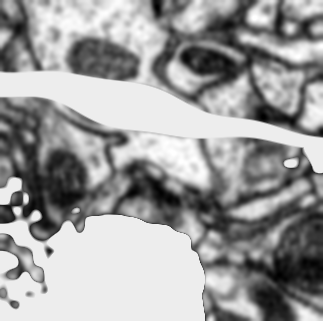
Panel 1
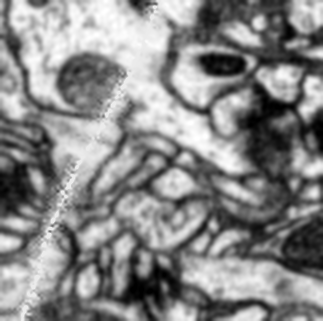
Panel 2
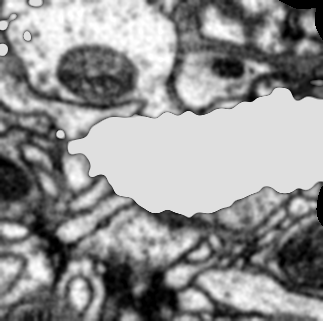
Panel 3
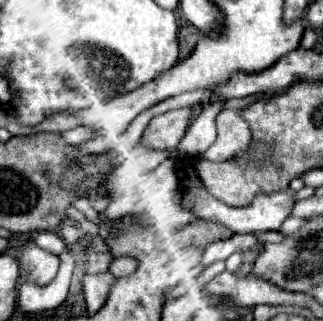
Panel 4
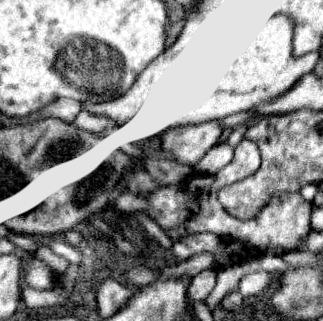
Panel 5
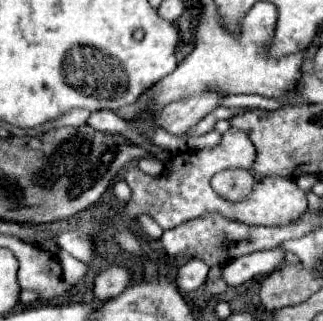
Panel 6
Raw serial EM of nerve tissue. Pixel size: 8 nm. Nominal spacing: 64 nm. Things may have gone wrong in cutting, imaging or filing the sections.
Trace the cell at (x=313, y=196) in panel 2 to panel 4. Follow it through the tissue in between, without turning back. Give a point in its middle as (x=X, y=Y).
(x=316, y=178)

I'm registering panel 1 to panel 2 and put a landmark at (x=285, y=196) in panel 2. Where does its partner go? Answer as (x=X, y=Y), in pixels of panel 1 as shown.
(x=278, y=194)

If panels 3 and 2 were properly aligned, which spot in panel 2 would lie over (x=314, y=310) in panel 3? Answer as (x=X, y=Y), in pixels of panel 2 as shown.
(x=319, y=290)

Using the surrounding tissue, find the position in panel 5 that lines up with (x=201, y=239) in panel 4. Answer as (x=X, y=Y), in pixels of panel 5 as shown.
(x=215, y=258)

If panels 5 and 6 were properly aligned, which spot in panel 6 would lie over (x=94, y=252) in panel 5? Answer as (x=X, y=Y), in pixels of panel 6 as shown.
(x=85, y=239)

